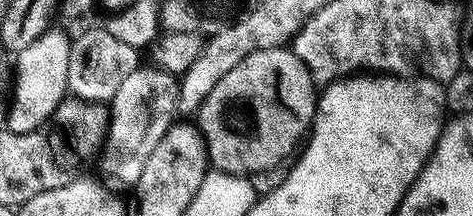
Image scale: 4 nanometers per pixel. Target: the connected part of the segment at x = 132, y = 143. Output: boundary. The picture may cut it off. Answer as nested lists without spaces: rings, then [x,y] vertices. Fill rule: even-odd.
[[[139,67],[136,71],[132,71],[132,75],[128,75],[128,79],[124,79],[124,84],[121,85],[120,91],[116,91],[116,95],[113,97],[112,100],[108,102],[108,120],[106,123],[106,127],[104,130],[104,144],[101,146],[100,154],[102,153],[102,158],[99,159],[98,165],[102,168],[102,173],[104,176],[107,177],[108,180],[111,181],[114,185],[130,185],[130,187],[137,186],[138,180],[140,179],[140,174],[144,171],[144,163],[148,163],[148,155],[152,155],[152,151],[156,151],[156,143],[160,143],[160,139],[164,139],[164,135],[170,129],[170,126],[175,122],[176,119],[176,112],[178,110],[178,82],[179,78],[175,76],[173,73],[165,73],[163,69],[159,69],[157,67],[149,67],[150,69],[146,69],[146,67]]]

